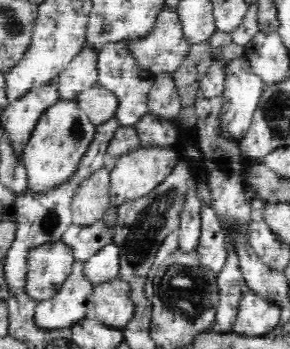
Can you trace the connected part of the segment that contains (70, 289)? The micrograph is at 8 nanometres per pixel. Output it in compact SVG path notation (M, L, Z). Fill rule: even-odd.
M73 262L73 268L69 279L65 281L62 289L51 300L36 304L34 309L34 326L42 330L63 330L78 325L86 319L86 311L92 306L91 295L93 285L82 276L82 263Z

